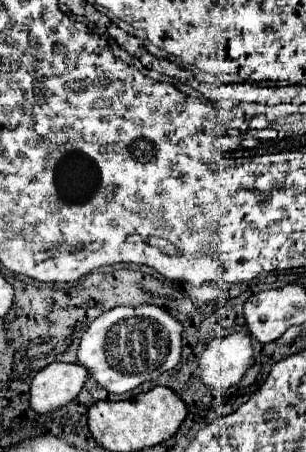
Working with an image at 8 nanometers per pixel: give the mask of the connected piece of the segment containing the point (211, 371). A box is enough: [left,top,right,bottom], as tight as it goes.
[199,331,253,395]

